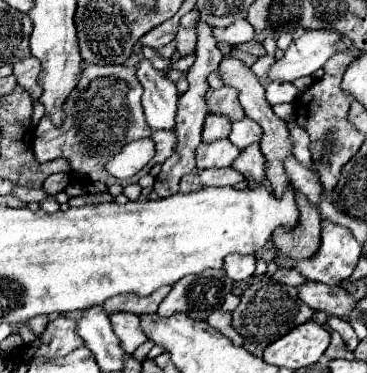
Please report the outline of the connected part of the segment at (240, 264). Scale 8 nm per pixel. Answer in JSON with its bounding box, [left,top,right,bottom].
[224,255,256,283]

